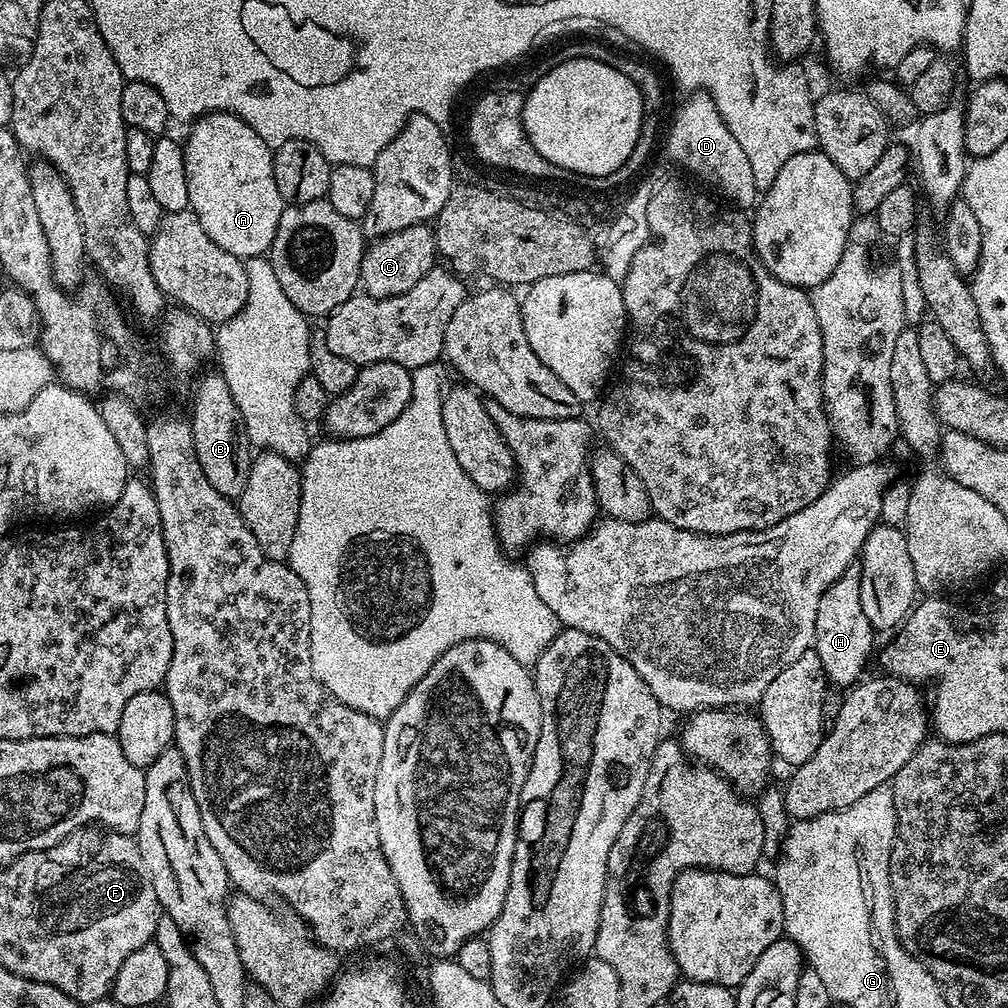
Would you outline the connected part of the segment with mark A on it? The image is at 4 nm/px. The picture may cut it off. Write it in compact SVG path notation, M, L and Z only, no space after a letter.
M208 112L191 121L189 128L182 147L190 211L222 250L241 258L265 255L286 207L278 194L278 182L274 182L273 149L233 112Z

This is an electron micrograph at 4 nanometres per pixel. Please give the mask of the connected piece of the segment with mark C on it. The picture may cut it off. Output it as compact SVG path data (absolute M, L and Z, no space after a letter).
M427 223L406 226L406 230L391 232L373 239L365 247L360 267L359 287L367 295L381 300L406 294L431 270L437 267L436 233Z

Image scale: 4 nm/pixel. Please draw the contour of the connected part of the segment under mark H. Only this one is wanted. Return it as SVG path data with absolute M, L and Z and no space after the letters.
M859 567L847 568L822 594L822 602L818 602L814 634L816 635L814 650L822 660L822 670L829 685L836 687L837 684L841 690L853 687L865 675L864 667L868 664L872 643L878 636L877 629L872 626L872 620L866 618L860 589Z

